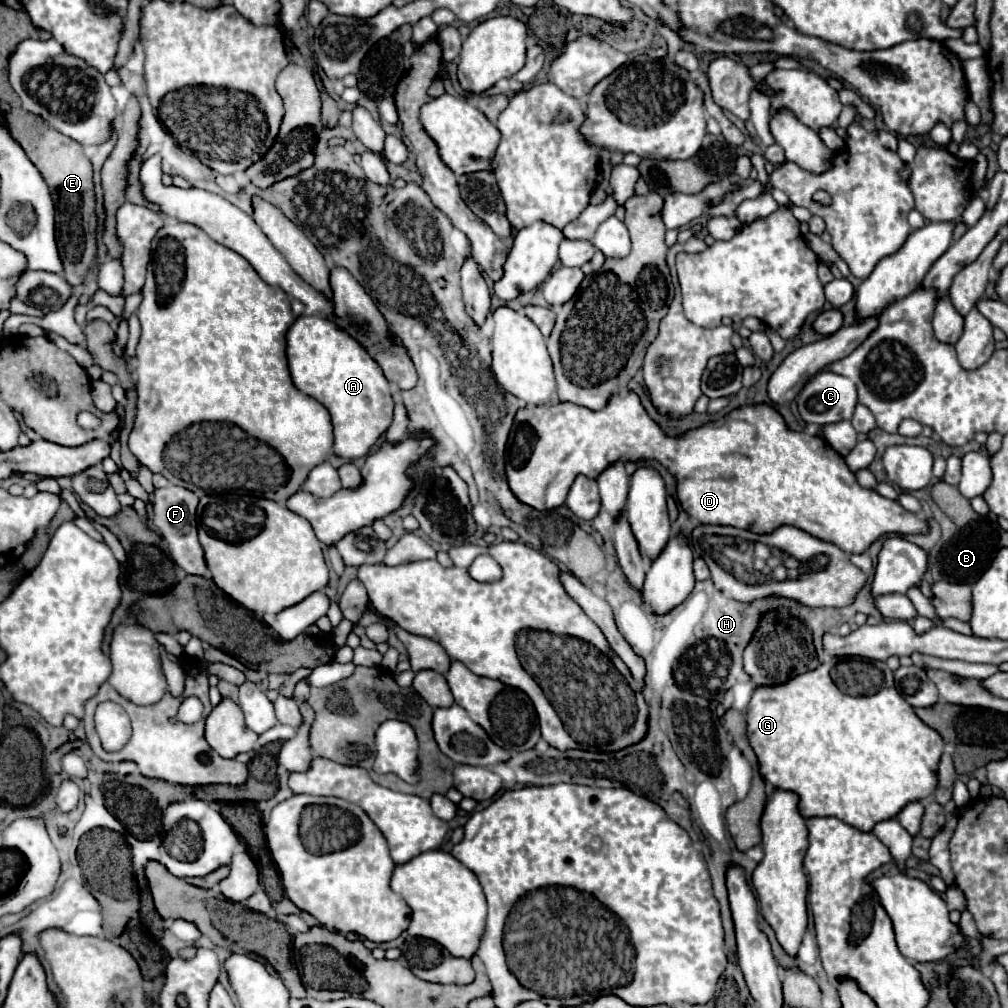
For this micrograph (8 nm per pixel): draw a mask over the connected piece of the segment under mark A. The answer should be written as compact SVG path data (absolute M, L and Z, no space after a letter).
M297 317L287 331L287 361L293 385L327 407L335 435L333 453L343 459L365 457L393 417L389 383L367 349L325 317Z

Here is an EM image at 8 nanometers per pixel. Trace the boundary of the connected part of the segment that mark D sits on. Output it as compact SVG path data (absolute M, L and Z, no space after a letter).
M627 391L627 395L611 395L611 401L607 401L607 405L599 411L573 403L547 405L547 413L535 413L535 423L537 425L533 427L525 419L519 425L513 425L507 443L507 477L511 491L523 503L541 511L561 507L577 475L583 473L589 479L597 479L617 461L637 463L645 459L665 465L665 469L677 479L679 505L699 523L733 525L755 533L769 533L787 523L817 539L837 545L845 553L863 553L877 537L885 533L927 533L927 523L921 517L909 513L897 501L881 497L877 491L863 489L849 471L845 459L831 449L823 437L791 431L781 413L771 405L737 407L723 419L689 429L679 437L669 437L661 425L647 415L635 391Z

